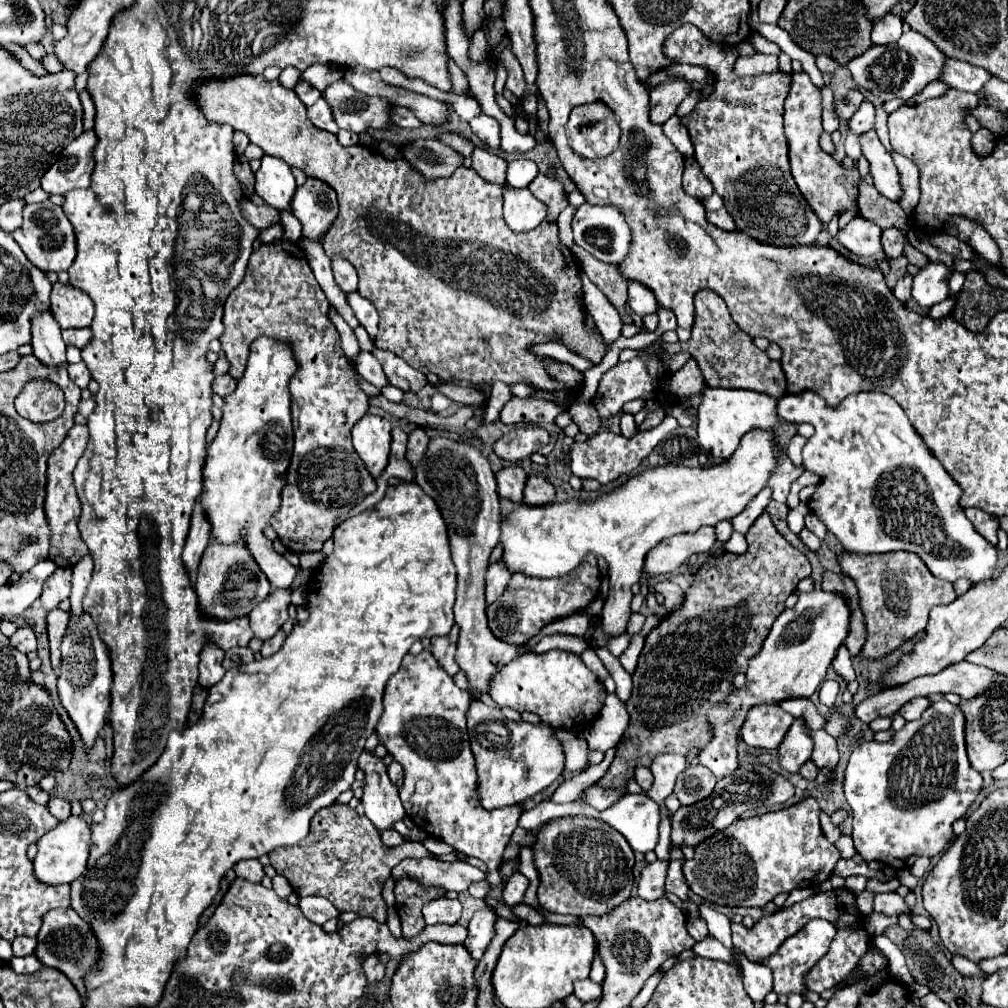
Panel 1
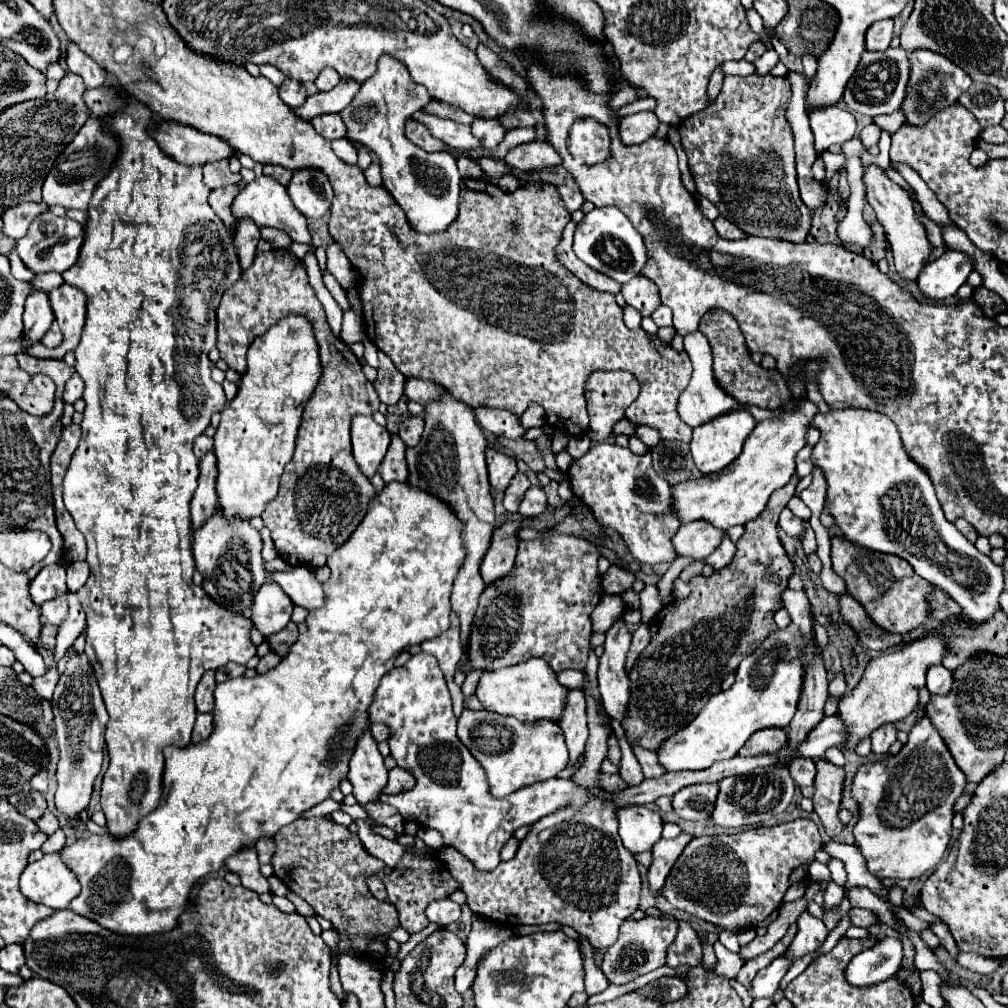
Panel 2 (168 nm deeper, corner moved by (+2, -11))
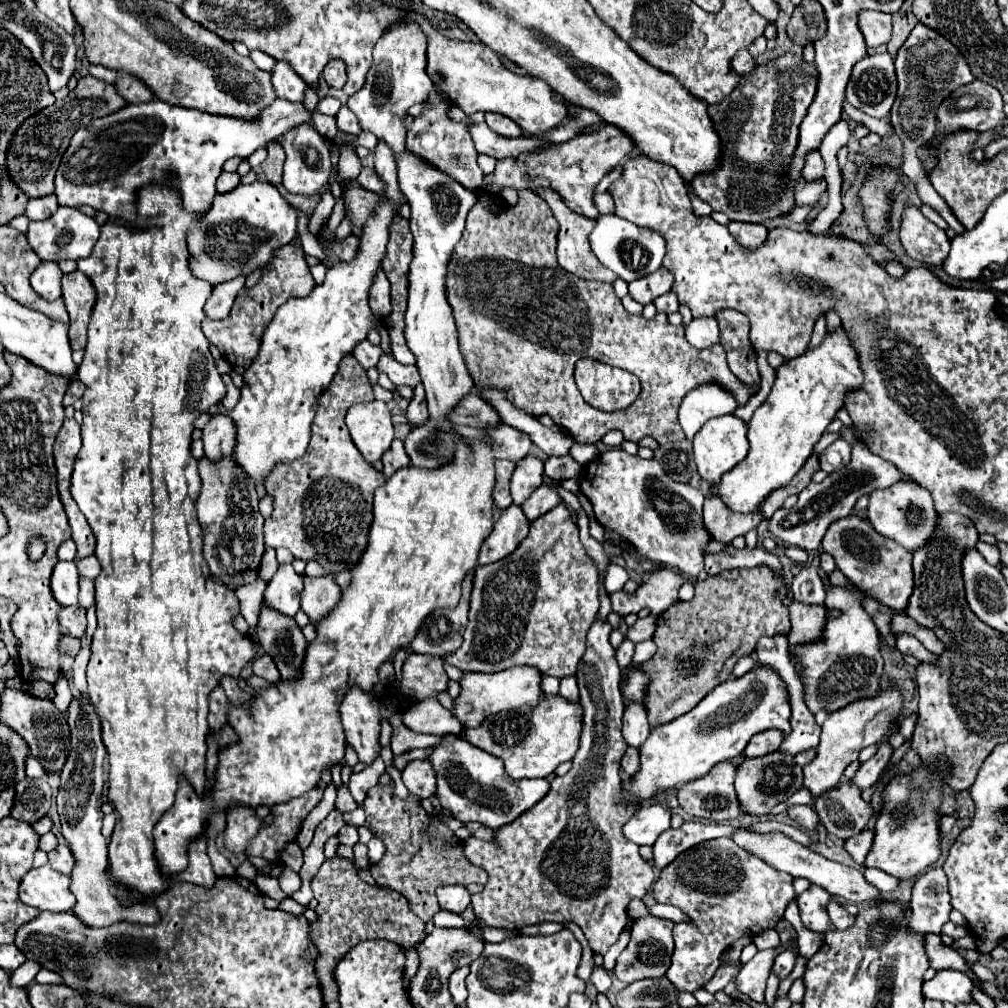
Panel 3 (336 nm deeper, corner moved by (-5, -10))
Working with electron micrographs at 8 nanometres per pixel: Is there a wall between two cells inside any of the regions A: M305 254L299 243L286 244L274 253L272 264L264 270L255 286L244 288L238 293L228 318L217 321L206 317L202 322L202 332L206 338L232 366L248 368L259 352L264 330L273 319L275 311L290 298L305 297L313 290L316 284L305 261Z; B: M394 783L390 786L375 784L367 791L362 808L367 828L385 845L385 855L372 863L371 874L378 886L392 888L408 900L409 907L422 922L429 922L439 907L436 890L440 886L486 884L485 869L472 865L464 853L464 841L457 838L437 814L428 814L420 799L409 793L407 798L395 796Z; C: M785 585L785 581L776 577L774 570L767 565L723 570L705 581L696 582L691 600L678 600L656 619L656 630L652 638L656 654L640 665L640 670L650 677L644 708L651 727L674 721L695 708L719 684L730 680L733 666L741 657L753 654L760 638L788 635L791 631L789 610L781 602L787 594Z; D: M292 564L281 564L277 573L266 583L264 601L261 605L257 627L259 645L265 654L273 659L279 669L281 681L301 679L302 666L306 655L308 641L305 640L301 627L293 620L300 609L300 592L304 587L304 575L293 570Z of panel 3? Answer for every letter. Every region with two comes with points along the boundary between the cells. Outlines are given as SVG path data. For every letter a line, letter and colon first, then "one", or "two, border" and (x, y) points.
A: one
B: one
C: one
D: two, border (264, 600), (271, 608), (292, 617)

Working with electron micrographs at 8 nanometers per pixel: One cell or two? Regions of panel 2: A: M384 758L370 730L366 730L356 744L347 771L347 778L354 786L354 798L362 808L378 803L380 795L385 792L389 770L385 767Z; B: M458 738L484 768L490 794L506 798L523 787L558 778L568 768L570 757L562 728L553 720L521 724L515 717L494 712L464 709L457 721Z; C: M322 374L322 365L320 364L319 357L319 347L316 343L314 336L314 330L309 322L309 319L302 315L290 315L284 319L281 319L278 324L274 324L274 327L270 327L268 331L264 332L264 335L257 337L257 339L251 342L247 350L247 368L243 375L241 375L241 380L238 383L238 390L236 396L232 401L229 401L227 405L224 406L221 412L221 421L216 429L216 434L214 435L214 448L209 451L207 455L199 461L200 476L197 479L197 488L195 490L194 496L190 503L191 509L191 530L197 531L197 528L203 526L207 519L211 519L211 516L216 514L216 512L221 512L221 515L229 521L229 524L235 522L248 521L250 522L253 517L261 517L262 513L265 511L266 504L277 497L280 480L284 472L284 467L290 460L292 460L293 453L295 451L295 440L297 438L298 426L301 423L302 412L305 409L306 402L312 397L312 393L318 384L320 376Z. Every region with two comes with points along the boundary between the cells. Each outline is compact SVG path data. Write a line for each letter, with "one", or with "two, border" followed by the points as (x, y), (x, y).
A: one
B: one
C: two, border (213, 450), (216, 467), (214, 488), (217, 501), (216, 508), (218, 510)

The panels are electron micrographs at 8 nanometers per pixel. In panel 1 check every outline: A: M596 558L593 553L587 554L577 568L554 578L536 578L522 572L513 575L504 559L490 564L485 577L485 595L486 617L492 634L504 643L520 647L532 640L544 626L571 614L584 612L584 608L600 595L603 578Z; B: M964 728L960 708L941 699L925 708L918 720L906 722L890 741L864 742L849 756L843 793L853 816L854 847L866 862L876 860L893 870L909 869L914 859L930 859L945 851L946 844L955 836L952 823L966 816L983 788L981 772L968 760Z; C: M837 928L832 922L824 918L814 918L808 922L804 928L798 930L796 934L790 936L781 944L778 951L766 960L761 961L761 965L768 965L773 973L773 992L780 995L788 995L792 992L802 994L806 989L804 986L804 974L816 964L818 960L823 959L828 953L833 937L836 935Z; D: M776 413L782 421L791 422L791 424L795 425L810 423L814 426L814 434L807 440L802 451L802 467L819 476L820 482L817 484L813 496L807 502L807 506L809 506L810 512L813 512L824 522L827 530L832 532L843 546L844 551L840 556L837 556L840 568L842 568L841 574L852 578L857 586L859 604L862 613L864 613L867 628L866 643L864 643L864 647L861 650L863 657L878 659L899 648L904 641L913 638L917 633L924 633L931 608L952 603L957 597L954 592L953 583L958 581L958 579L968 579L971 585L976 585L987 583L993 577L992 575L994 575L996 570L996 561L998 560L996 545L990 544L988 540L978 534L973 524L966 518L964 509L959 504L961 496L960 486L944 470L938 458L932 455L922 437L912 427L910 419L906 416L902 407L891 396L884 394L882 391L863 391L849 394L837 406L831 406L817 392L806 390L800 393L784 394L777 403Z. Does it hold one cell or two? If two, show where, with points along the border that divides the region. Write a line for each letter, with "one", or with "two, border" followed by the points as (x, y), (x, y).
A: two, border (512, 574), (503, 591), (487, 605)
B: one
C: one
D: two, border (844, 551), (911, 551), (934, 575), (952, 583)

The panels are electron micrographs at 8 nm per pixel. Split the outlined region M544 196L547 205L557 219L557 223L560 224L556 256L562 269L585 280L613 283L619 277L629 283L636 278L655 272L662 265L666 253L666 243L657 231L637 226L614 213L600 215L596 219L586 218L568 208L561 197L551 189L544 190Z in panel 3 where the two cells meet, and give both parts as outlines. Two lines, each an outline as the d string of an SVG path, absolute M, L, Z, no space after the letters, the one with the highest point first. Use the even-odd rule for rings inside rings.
M551 189L544 190L544 196L547 205L551 211L553 211L553 214L557 219L557 223L560 224L556 249L559 266L561 266L562 269L569 271L569 273L585 280L607 283L615 282L616 278L618 278L617 274L614 274L613 270L604 266L604 264L597 259L597 256L593 253L589 243L589 235L593 232L594 226L597 225L597 220L586 218L585 216L582 216L582 214L573 212L573 210L563 203L561 197Z
M614 213L600 215L596 220L597 225L589 235L589 243L597 259L613 270L617 277L629 283L655 272L662 265L666 243L657 231L637 226Z

